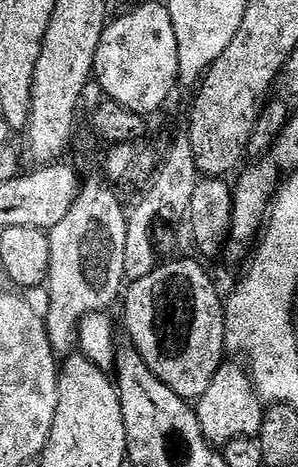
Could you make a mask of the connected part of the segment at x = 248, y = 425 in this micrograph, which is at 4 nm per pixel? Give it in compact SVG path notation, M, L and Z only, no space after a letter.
M233 359L226 360L219 366L211 379L211 383L207 383L203 395L198 397L195 402L197 422L202 429L202 435L205 437L206 441L214 447L225 446L229 441L233 441L237 438L256 438L257 432L261 429L262 402L259 400L252 382L249 379L246 366L241 363L236 365L232 360Z

